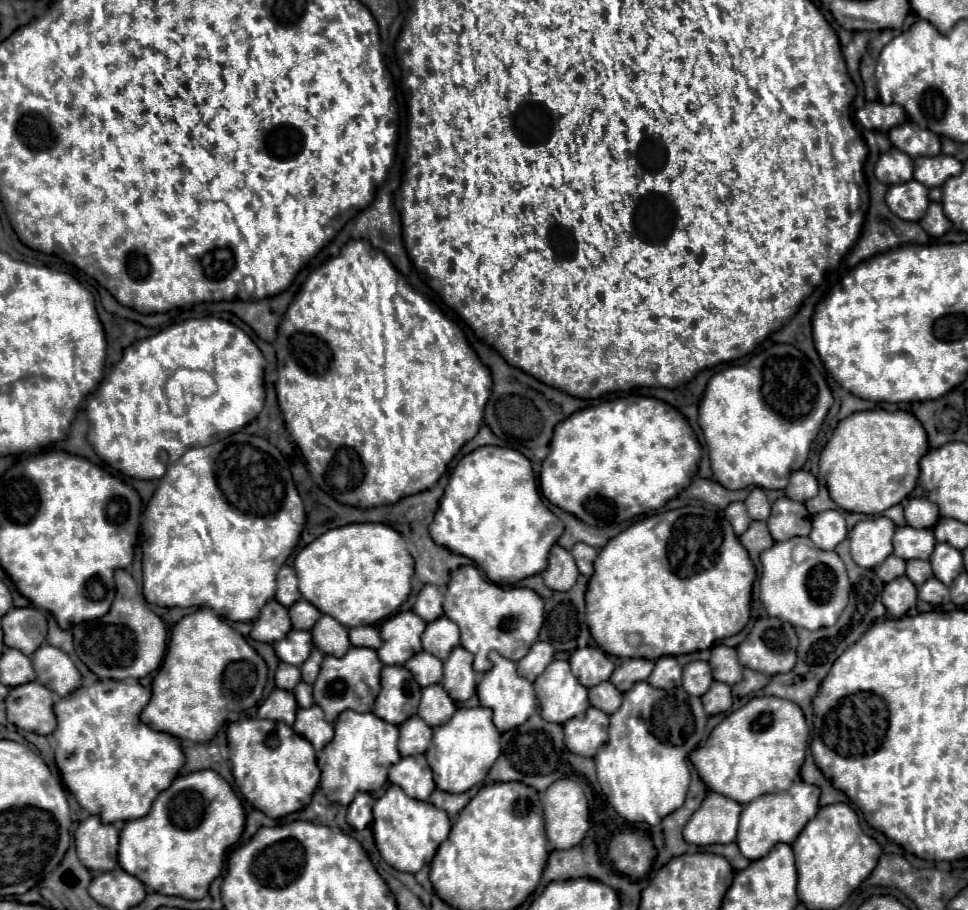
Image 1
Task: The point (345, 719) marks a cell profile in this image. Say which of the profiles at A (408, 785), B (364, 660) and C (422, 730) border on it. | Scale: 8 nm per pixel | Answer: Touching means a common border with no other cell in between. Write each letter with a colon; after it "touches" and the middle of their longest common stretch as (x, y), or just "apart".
A: touches (391, 766)
B: touches (354, 711)
C: touches (397, 742)

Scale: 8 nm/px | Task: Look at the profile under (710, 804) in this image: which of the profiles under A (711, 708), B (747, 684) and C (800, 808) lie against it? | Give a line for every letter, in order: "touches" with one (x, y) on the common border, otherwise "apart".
A: apart
B: apart
C: touches (738, 823)

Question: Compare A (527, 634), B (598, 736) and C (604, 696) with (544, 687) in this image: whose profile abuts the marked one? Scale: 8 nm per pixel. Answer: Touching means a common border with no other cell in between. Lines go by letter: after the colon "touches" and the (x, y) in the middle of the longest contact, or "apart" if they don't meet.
A: apart
B: touches (577, 716)
C: touches (588, 697)

